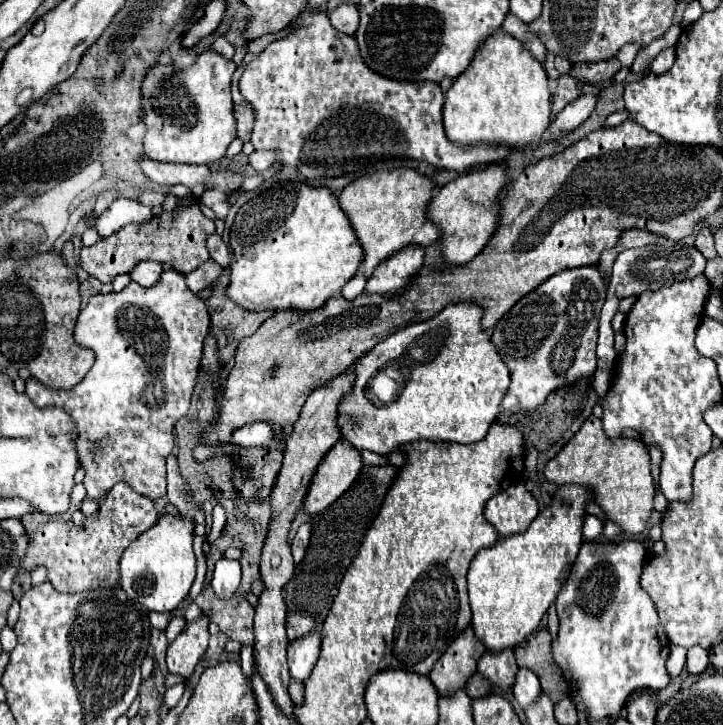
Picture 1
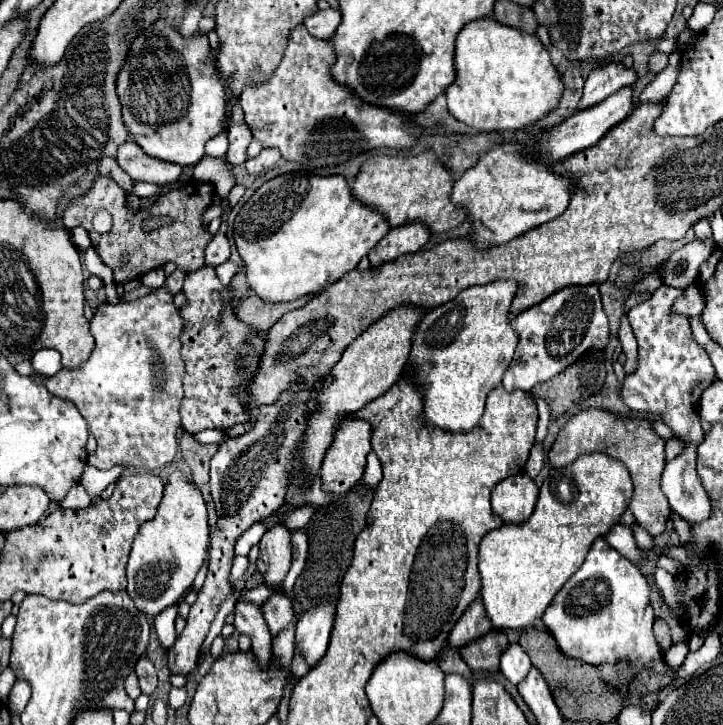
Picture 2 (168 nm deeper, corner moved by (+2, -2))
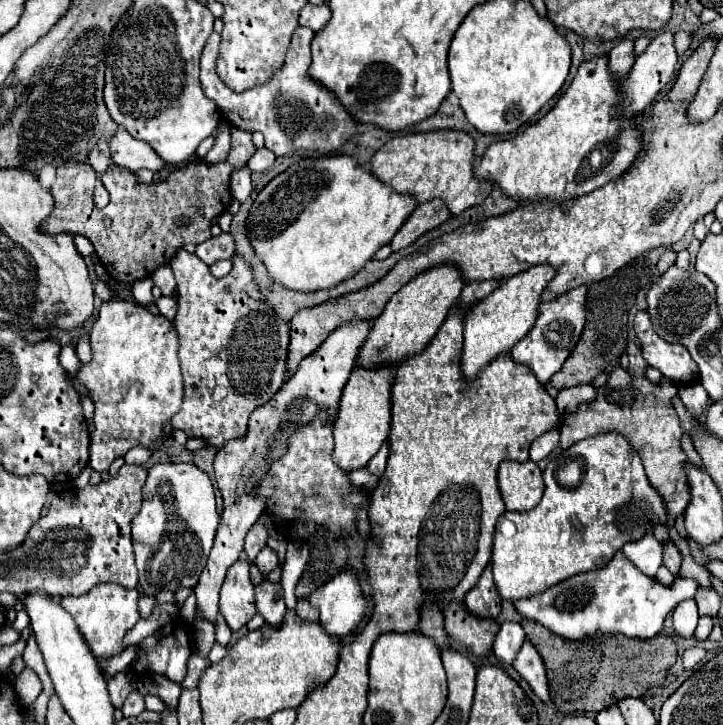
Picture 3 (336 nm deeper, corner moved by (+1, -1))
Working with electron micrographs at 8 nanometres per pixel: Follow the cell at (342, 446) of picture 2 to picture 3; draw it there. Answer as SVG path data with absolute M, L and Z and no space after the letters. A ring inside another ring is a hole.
M356 363L342 391L338 417L334 421L334 463L346 471L366 467L372 455L388 439L390 431L390 383L394 383L396 365L366 369Z

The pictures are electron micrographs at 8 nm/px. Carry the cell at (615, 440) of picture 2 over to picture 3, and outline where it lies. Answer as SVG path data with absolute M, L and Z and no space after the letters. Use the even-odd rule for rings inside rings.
M614 367L608 375L606 385L596 389L596 399L590 403L580 403L574 413L566 413L560 427L562 449L580 439L606 431L626 435L634 449L640 453L650 483L664 497L672 521L682 515L682 511L686 511L686 503L690 503L690 485L686 485L684 471L684 463L688 463L688 457L680 445L684 431L672 407L672 397L676 397L676 393L678 387L666 377L662 377L660 383L652 383L646 377L634 377L622 367Z

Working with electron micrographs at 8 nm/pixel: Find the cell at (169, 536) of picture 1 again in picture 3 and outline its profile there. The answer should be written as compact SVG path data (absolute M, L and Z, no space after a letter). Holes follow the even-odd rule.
M156 463L148 469L142 499L142 507L132 519L140 587L148 597L180 587L194 589L206 567L220 519L210 477L194 463Z

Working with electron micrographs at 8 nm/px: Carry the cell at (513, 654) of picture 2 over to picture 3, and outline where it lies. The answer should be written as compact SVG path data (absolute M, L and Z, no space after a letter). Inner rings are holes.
M504 621L500 625L496 639L494 639L492 651L498 657L498 661L510 665L514 661L514 657L518 655L522 641L524 641L524 631L522 631L520 623L518 621Z

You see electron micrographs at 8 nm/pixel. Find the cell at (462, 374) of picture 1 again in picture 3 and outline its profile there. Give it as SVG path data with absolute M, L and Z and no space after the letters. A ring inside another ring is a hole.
M550 265L530 267L528 271L508 277L496 291L492 291L486 299L482 299L470 309L464 323L464 353L462 353L462 369L466 381L474 381L480 369L484 369L500 353L510 351L514 343L520 341L530 331L530 327L534 327L542 291L554 275L556 269Z

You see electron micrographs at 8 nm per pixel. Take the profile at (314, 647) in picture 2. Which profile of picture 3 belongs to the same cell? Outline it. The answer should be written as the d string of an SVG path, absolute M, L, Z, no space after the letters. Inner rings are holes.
M344 567L326 585L310 595L310 603L320 611L320 623L330 635L350 635L368 611L368 601L352 567Z

